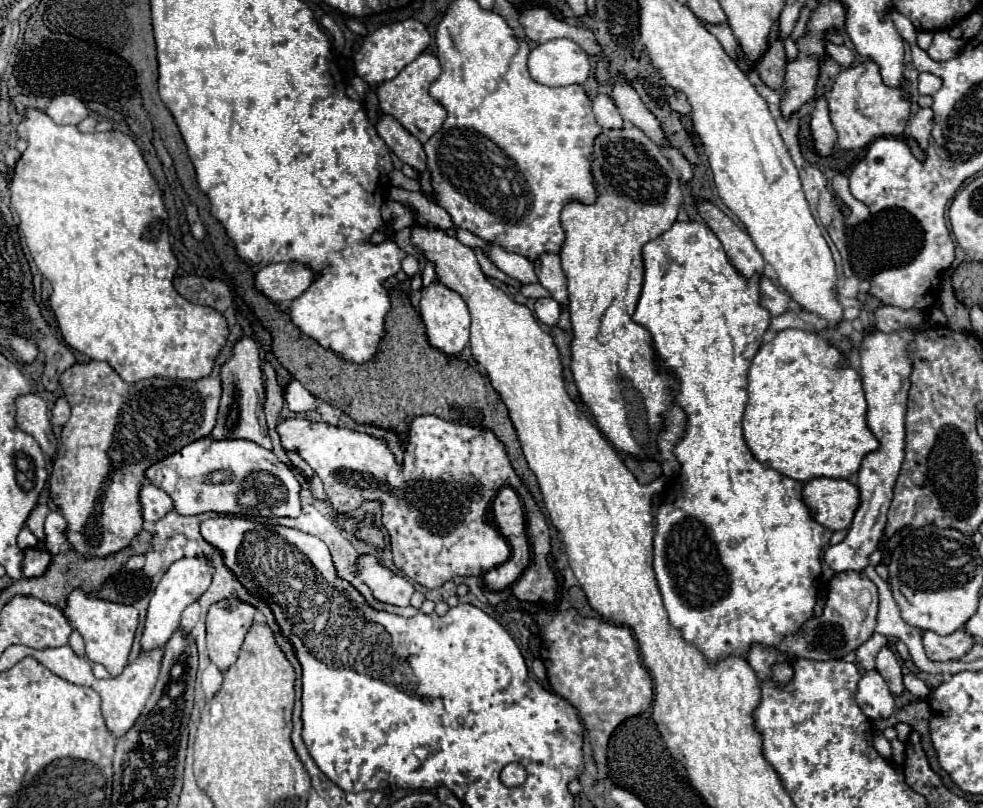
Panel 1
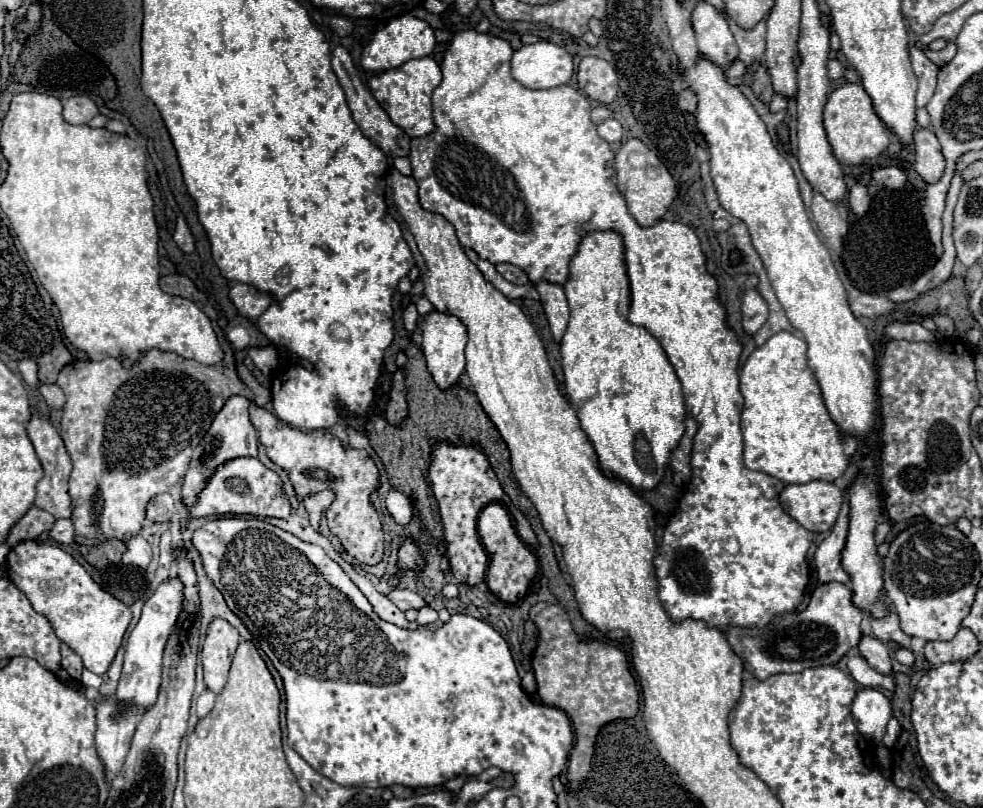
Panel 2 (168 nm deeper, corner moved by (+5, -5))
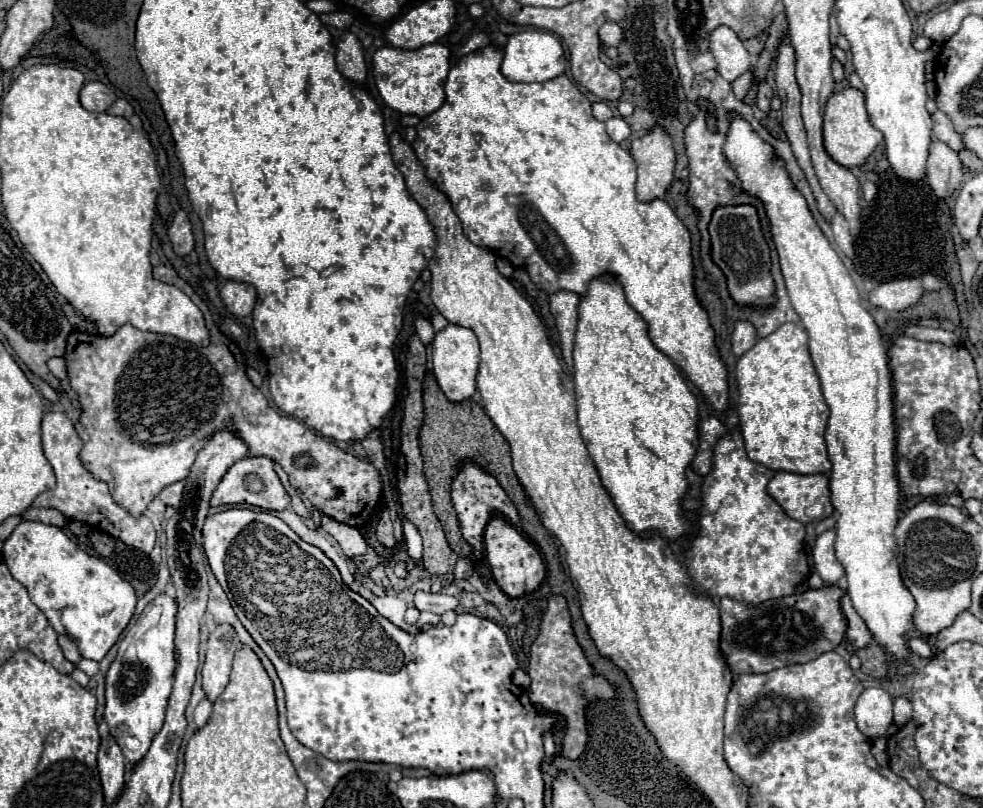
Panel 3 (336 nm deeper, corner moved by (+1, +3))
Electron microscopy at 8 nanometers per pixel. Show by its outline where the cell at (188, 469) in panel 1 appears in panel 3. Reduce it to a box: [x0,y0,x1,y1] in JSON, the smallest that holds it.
[211,456,291,510]

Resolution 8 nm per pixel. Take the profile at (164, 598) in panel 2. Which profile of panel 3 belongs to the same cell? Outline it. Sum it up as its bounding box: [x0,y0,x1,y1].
[105,594,175,766]

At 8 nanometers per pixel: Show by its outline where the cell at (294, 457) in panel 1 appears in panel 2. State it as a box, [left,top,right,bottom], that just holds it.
[303,490,335,530]

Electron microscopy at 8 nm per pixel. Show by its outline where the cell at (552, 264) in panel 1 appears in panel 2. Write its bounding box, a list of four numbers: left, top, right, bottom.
[535,280,569,342]

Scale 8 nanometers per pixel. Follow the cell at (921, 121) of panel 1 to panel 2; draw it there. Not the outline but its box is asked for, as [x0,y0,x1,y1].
[915,128,945,182]

